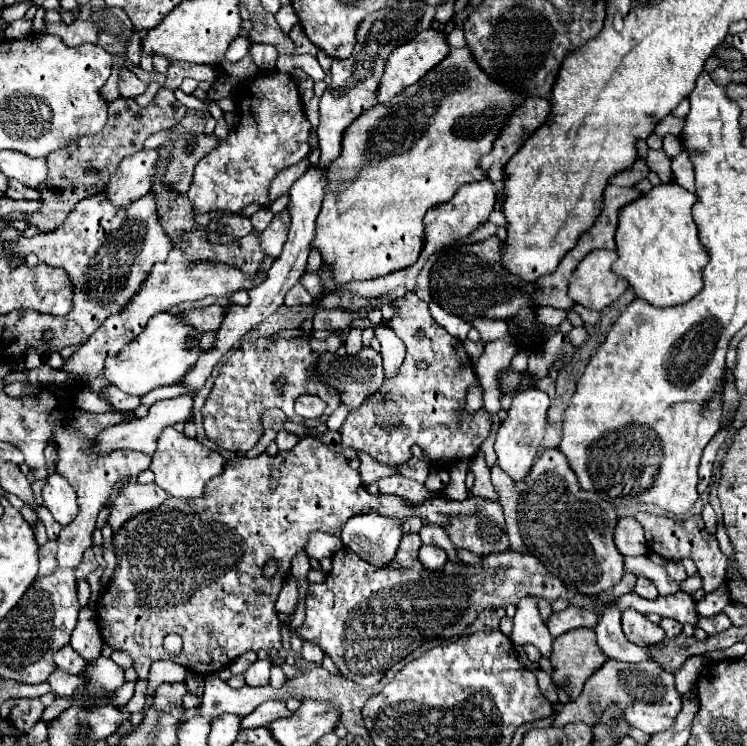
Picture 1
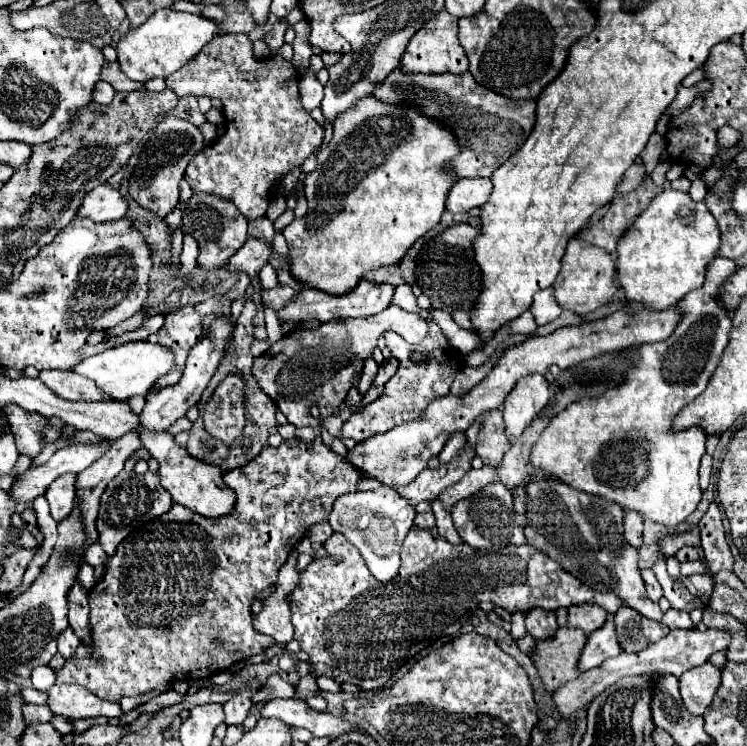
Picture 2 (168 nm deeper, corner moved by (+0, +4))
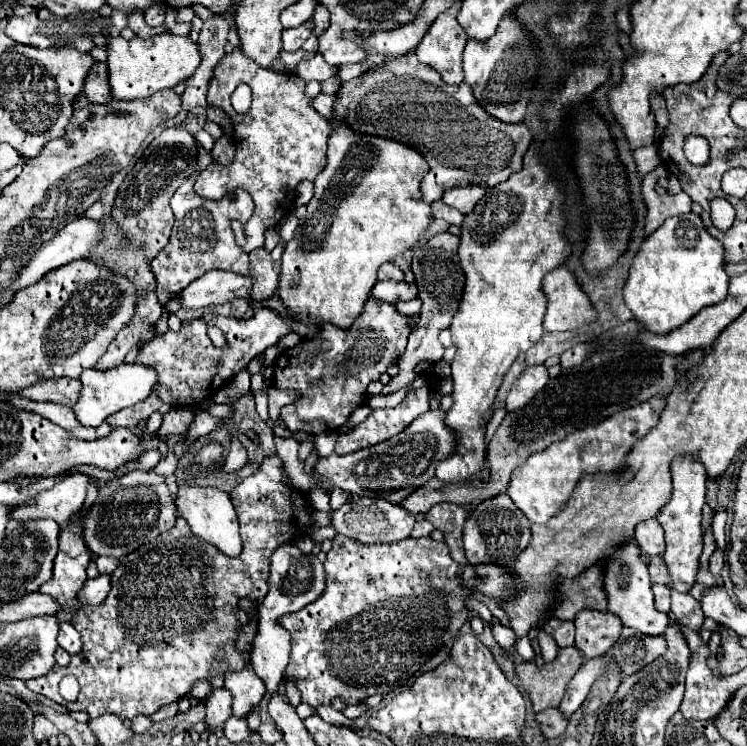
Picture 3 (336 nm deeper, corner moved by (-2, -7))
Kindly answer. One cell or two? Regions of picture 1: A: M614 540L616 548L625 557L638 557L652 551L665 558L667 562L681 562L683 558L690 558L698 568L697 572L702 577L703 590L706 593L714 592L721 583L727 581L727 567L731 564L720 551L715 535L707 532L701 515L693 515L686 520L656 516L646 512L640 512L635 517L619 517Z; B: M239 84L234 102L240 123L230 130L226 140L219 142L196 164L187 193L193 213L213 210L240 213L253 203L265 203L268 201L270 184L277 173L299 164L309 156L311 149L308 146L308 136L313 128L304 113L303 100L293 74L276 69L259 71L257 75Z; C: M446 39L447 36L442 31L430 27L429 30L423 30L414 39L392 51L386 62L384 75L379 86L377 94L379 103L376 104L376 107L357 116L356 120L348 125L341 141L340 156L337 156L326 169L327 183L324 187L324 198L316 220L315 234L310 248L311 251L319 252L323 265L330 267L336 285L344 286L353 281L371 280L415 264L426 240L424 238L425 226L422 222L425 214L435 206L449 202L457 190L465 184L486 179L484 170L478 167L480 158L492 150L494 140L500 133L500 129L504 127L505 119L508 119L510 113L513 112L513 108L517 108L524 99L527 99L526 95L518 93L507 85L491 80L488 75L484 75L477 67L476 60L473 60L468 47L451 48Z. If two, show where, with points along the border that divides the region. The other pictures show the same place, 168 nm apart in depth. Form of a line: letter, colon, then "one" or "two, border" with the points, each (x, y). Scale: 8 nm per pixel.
A: two, border (635, 517), (643, 530), (645, 544), (649, 550)
B: one
C: two, border (451, 48), (443, 60), (415, 82), (408, 84), (387, 101), (379, 103)

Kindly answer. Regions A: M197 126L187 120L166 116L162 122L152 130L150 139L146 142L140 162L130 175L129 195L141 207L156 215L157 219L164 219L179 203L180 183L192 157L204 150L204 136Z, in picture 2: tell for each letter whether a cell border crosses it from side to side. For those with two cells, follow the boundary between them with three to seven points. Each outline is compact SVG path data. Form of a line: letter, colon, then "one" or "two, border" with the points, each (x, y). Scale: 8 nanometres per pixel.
A: one

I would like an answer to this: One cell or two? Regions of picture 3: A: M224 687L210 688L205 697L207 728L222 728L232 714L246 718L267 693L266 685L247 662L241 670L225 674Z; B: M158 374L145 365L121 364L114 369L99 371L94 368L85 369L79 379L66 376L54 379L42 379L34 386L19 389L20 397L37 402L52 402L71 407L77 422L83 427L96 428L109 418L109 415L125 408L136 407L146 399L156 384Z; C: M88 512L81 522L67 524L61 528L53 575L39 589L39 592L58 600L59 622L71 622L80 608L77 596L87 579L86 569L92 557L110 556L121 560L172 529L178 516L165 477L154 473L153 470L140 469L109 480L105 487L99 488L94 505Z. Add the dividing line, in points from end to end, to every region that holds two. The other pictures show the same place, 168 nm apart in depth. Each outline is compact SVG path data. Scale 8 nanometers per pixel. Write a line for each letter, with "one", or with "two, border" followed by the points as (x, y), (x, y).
A: two, border (225, 685), (232, 695), (230, 709), (233, 713)
B: two, border (79, 379), (81, 383), (80, 394), (77, 401), (71, 407)
C: two, border (81, 521), (83, 539), (92, 556)

